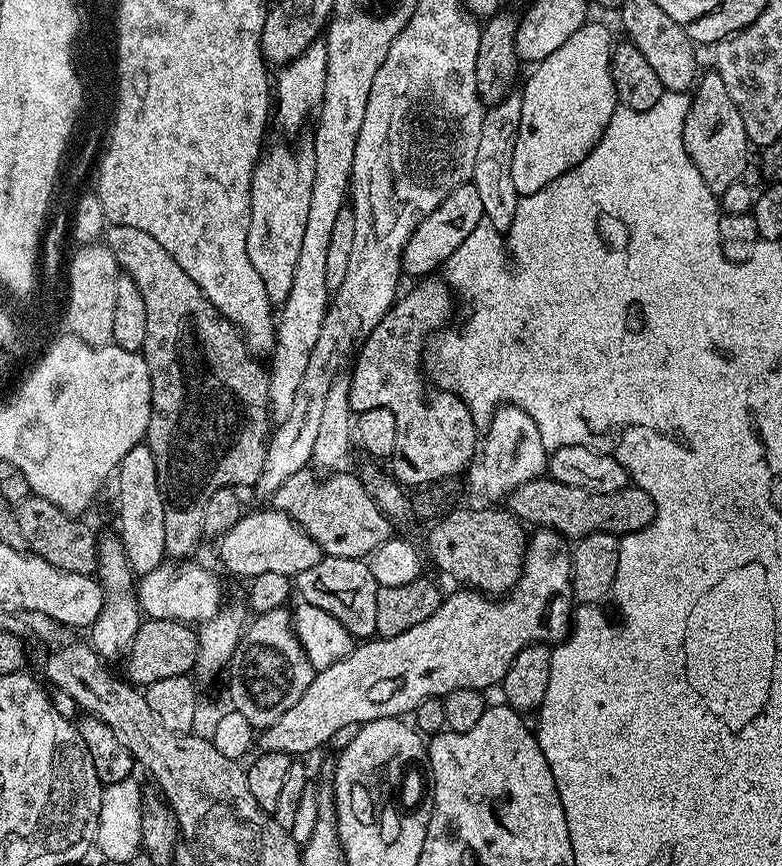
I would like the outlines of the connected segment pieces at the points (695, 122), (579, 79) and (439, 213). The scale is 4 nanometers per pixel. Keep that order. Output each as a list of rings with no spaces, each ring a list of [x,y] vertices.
[[[708,70],[705,76],[703,73],[697,79],[691,98],[692,108],[684,123],[686,154],[690,154],[694,166],[698,166],[702,182],[719,194],[745,179],[750,151],[746,126],[742,122],[742,114],[738,114],[738,106],[734,106],[734,98],[730,98],[730,90],[726,90],[726,82],[722,82],[714,70]]]
[[[585,22],[580,29],[558,50],[547,53],[535,65],[528,76],[524,89],[519,93],[522,98],[522,118],[518,122],[518,142],[514,142],[514,190],[518,195],[529,196],[542,190],[554,178],[569,172],[582,158],[591,156],[592,147],[602,138],[610,118],[616,113],[618,101],[612,81],[612,49],[614,39],[604,24]]]
[[[470,182],[458,186],[447,196],[440,205],[433,210],[430,215],[423,220],[414,230],[412,237],[406,242],[404,247],[403,271],[408,272],[415,278],[428,278],[435,270],[443,269],[444,264],[470,238],[474,226],[485,223],[486,217],[482,201],[478,199],[478,190]]]

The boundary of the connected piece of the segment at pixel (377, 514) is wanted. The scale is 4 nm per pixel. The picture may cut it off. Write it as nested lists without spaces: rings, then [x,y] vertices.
[[[345,470],[325,475],[319,484],[315,471],[299,472],[294,478],[286,478],[279,490],[272,493],[270,503],[275,511],[291,516],[306,535],[314,538],[324,556],[364,560],[392,539],[394,524],[363,489],[359,475],[350,473]]]

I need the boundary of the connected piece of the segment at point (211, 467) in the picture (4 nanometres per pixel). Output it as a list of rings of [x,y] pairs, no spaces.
[[[112,224],[106,232],[106,246],[113,252],[119,267],[132,279],[134,286],[138,286],[138,294],[142,294],[142,302],[146,302],[148,340],[143,346],[142,355],[152,375],[152,417],[148,423],[146,443],[150,454],[154,454],[154,466],[158,470],[158,490],[162,494],[164,513],[166,514],[166,553],[173,561],[184,562],[194,557],[192,555],[195,554],[200,540],[202,541],[206,502],[210,502],[211,496],[223,488],[236,488],[241,486],[240,484],[255,485],[256,479],[262,474],[266,445],[270,439],[269,369],[256,361],[259,359],[249,352],[240,329],[235,324],[231,324],[226,317],[221,316],[220,311],[205,298],[202,290],[198,290],[198,286],[188,277],[186,270],[182,270],[182,266],[178,266],[178,262],[174,262],[174,258],[170,258],[170,254],[166,254],[166,250],[162,250],[161,244],[153,236],[134,226]]]

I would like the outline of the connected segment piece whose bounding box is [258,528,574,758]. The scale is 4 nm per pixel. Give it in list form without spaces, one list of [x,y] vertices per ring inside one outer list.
[[[540,528],[539,530],[527,537],[526,547],[524,549],[524,567],[521,568],[519,576],[516,577],[516,583],[511,588],[507,589],[506,594],[501,595],[499,599],[489,598],[485,593],[479,590],[460,590],[464,592],[452,592],[441,599],[438,610],[434,610],[434,614],[430,614],[430,618],[426,618],[426,622],[418,622],[418,626],[410,626],[410,630],[406,630],[402,634],[394,634],[387,638],[368,638],[363,642],[357,643],[351,654],[346,658],[342,658],[338,662],[334,662],[334,666],[326,666],[319,669],[315,673],[313,681],[306,689],[306,694],[302,695],[293,707],[290,708],[278,721],[274,722],[269,728],[263,729],[258,736],[258,748],[261,753],[266,752],[285,752],[286,755],[293,758],[300,758],[303,752],[312,752],[315,748],[320,748],[331,741],[332,735],[336,730],[347,723],[369,724],[375,720],[382,718],[390,718],[395,716],[397,718],[404,718],[415,713],[416,707],[422,702],[426,702],[426,698],[434,698],[439,696],[441,698],[449,696],[454,690],[466,690],[467,688],[478,688],[481,690],[489,690],[501,683],[506,674],[506,670],[510,670],[510,662],[514,662],[514,658],[518,658],[518,654],[526,646],[531,644],[547,644],[549,646],[555,645],[557,642],[567,637],[574,619],[572,613],[572,604],[574,605],[574,597],[572,594],[572,553],[570,551],[570,544],[564,536],[558,532],[552,531],[551,528]]]

